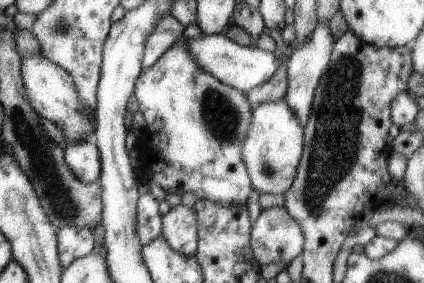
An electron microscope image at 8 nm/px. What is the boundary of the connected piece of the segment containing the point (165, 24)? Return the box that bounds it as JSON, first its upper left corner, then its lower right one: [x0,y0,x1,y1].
[142,16,185,70]

